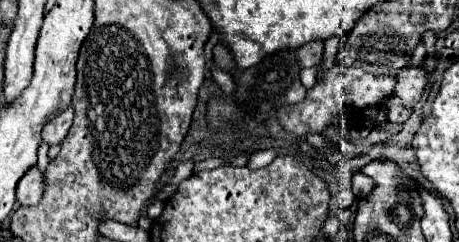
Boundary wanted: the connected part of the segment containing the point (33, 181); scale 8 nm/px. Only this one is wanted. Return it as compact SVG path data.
M33 166L17 184L17 202L21 206L33 206L43 196L43 174Z

